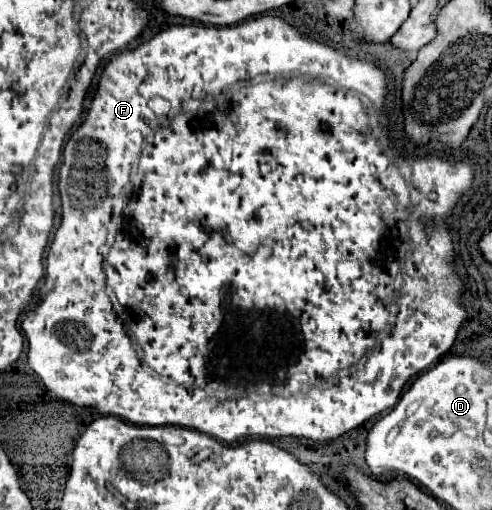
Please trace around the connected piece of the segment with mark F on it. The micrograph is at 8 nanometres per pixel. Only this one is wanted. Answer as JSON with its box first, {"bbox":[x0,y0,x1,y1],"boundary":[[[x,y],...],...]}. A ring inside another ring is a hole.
{"bbox":[22,16,474,444],"boundary":[[[258,16],[258,18],[250,18],[250,20],[244,20],[244,22],[240,22],[240,24],[234,24],[234,26],[208,26],[208,24],[188,24],[188,26],[170,26],[170,28],[166,28],[166,30],[162,30],[162,32],[160,32],[160,34],[156,34],[156,36],[154,36],[154,38],[152,38],[152,40],[148,40],[148,42],[144,42],[144,44],[140,44],[140,46],[138,46],[138,48],[134,48],[134,50],[126,50],[126,52],[120,52],[120,54],[118,54],[118,56],[114,56],[114,58],[112,58],[112,60],[110,60],[110,62],[108,62],[108,66],[106,66],[106,68],[104,68],[104,72],[102,72],[102,78],[100,78],[100,86],[98,86],[98,92],[96,92],[96,96],[94,96],[94,98],[92,98],[92,104],[90,104],[90,112],[88,112],[88,114],[86,114],[86,120],[84,120],[84,122],[82,122],[82,124],[80,124],[80,126],[78,126],[78,128],[76,128],[76,130],[74,130],[74,132],[72,132],[72,134],[70,134],[70,138],[68,138],[68,142],[66,142],[66,148],[64,148],[64,162],[62,162],[62,166],[60,166],[60,170],[58,170],[58,188],[60,188],[60,196],[62,196],[62,224],[60,224],[60,228],[58,228],[58,230],[56,230],[56,234],[54,234],[54,240],[52,240],[52,244],[50,244],[50,252],[48,252],[48,258],[46,258],[46,280],[44,280],[44,286],[42,286],[42,288],[40,288],[40,296],[38,296],[38,302],[36,302],[36,306],[32,306],[32,310],[30,310],[30,312],[28,312],[28,314],[26,314],[26,316],[24,316],[24,320],[22,320],[22,330],[24,330],[24,332],[26,332],[26,338],[28,338],[28,342],[30,342],[30,350],[28,350],[28,364],[30,364],[30,368],[32,368],[32,370],[34,370],[34,372],[36,372],[36,376],[38,376],[38,378],[40,378],[40,380],[42,380],[42,382],[44,382],[44,386],[46,386],[46,388],[48,388],[48,391],[49,391],[49,392],[52,392],[52,394],[54,394],[54,396],[58,396],[58,398],[60,398],[60,400],[62,400],[62,402],[68,402],[68,404],[74,404],[74,406],[82,406],[82,408],[96,408],[96,410],[98,410],[98,412],[100,412],[100,414],[112,414],[112,416],[120,416],[120,418],[122,418],[122,420],[128,420],[128,422],[132,422],[132,424],[138,424],[138,426],[142,426],[142,424],[146,424],[146,426],[166,426],[166,424],[170,424],[170,426],[184,426],[184,428],[192,428],[192,430],[198,430],[198,432],[202,432],[202,434],[208,434],[208,436],[212,436],[212,438],[220,438],[220,440],[224,440],[224,442],[228,442],[228,444],[234,444],[234,442],[236,442],[236,440],[240,440],[240,439],[242,439],[242,438],[245,438],[245,439],[250,439],[250,437],[251,437],[251,439],[267,439],[267,438],[268,438],[268,437],[272,437],[272,438],[282,438],[282,436],[296,436],[296,438],[310,438],[310,440],[316,440],[316,442],[324,442],[324,440],[334,440],[334,438],[338,438],[338,436],[342,436],[342,434],[344,434],[344,432],[350,432],[350,430],[354,430],[354,428],[358,428],[358,426],[362,426],[362,424],[364,424],[364,422],[368,422],[368,420],[370,420],[370,418],[372,418],[372,416],[376,416],[376,414],[380,414],[380,412],[384,412],[384,410],[388,410],[388,408],[392,408],[392,406],[394,406],[394,404],[396,404],[396,402],[398,402],[398,398],[400,398],[400,392],[402,392],[402,388],[404,388],[404,384],[406,384],[406,382],[408,382],[408,380],[410,380],[410,378],[412,378],[412,374],[420,374],[420,372],[422,372],[422,370],[426,370],[426,368],[430,368],[430,366],[432,366],[432,364],[434,364],[434,362],[436,362],[436,360],[438,360],[438,358],[440,358],[440,356],[442,356],[442,354],[446,354],[446,352],[448,352],[448,350],[450,350],[450,346],[452,346],[452,344],[454,344],[454,340],[456,340],[456,336],[458,336],[458,330],[460,330],[460,326],[462,326],[462,324],[464,324],[464,322],[466,322],[466,320],[468,320],[468,312],[466,312],[466,308],[464,308],[464,304],[462,304],[462,298],[464,298],[464,290],[466,290],[466,286],[464,286],[464,282],[462,282],[462,280],[460,280],[460,278],[458,278],[458,274],[456,274],[456,270],[454,270],[454,256],[456,256],[456,250],[454,250],[454,244],[452,244],[452,228],[450,228],[450,224],[448,224],[448,218],[450,218],[450,216],[452,216],[452,210],[454,210],[454,206],[456,206],[456,204],[458,204],[458,202],[460,202],[460,198],[462,198],[462,196],[464,196],[464,192],[468,192],[468,190],[470,190],[470,188],[472,188],[472,182],[474,182],[474,168],[472,168],[472,164],[468,164],[468,162],[466,162],[466,160],[456,160],[456,158],[452,158],[452,156],[426,156],[426,158],[414,158],[414,159],[413,159],[413,160],[408,160],[408,159],[406,159],[406,158],[404,158],[404,157],[403,157],[403,156],[402,156],[402,155],[400,155],[400,154],[399,154],[399,152],[398,152],[398,151],[397,151],[397,149],[396,149],[396,148],[394,148],[394,147],[393,147],[393,145],[392,145],[392,149],[391,149],[391,147],[390,147],[390,141],[389,141],[389,139],[388,139],[388,136],[387,136],[387,132],[386,132],[386,131],[384,131],[384,128],[383,128],[383,127],[384,127],[384,126],[387,126],[387,124],[388,124],[388,117],[387,117],[387,115],[386,115],[386,114],[385,114],[385,113],[384,113],[384,111],[383,111],[383,108],[384,108],[384,106],[385,106],[385,100],[386,100],[386,95],[387,95],[387,94],[388,94],[388,86],[386,86],[386,76],[384,76],[384,72],[382,72],[382,70],[380,70],[380,68],[378,68],[378,66],[376,66],[376,64],[374,64],[374,62],[368,62],[368,60],[360,60],[360,58],[350,58],[350,56],[346,56],[346,54],[342,54],[342,52],[338,52],[338,50],[336,50],[336,48],[332,48],[332,46],[328,46],[328,44],[326,44],[326,42],[318,42],[318,40],[316,40],[316,38],[314,38],[314,36],[310,36],[310,34],[306,34],[306,32],[302,32],[302,30],[298,30],[298,28],[296,28],[296,26],[292,26],[292,24],[288,24],[288,22],[286,22],[286,20],[284,20],[284,18],[278,18],[278,16]],[[260,74],[266,74],[266,76],[296,76],[296,78],[288,78],[288,80],[262,80],[262,82],[258,82],[258,83],[257,83],[257,84],[249,84],[249,85],[247,85],[247,86],[244,86],[244,87],[242,87],[242,88],[241,88],[241,89],[240,89],[240,91],[239,91],[239,92],[227,92],[227,91],[229,91],[229,90],[230,90],[230,88],[231,88],[231,87],[232,87],[232,84],[238,84],[238,82],[240,82],[240,80],[252,80],[252,78],[254,78],[254,76],[260,76]],[[206,92],[220,92],[220,94],[216,94],[216,96],[208,96],[208,100],[204,100],[204,104],[200,104],[200,112],[192,112],[192,108],[196,108],[196,102],[194,102],[194,98],[198,98],[198,100],[199,100],[199,101],[201,101],[201,100],[202,100],[202,95],[203,95],[203,96],[204,96],[204,95],[206,95]],[[174,116],[176,116],[176,120],[172,120],[172,128],[160,128],[160,118],[158,118],[158,117],[164,117],[164,118],[163,118],[163,119],[162,119],[162,122],[168,122],[168,117],[169,117],[169,118],[174,118]],[[350,136],[352,136],[352,146],[356,146],[356,154],[350,154]],[[410,167],[412,167],[412,168],[414,168],[414,174],[412,174],[412,186],[413,186],[413,187],[414,187],[414,188],[416,188],[416,190],[418,190],[418,192],[420,192],[420,194],[422,194],[422,200],[420,200],[420,198],[419,198],[419,193],[417,193],[417,191],[414,191],[414,190],[413,190],[413,191],[412,191],[412,192],[411,192],[411,190],[410,190],[410,187],[409,187],[409,185],[408,185],[408,181],[407,181],[407,179],[406,179],[406,178],[405,178],[405,177],[404,177],[404,176],[403,176],[403,172],[400,172],[400,170],[399,170],[399,168],[410,168]],[[419,200],[420,200],[420,204],[418,204],[418,208],[416,208],[416,210],[415,210],[415,208],[411,208],[411,205],[412,205],[412,204],[410,204],[410,203],[415,203],[415,204],[416,204],[416,203],[418,203],[418,201],[419,201]],[[413,214],[414,214],[414,222],[412,222],[412,224],[410,224],[410,225],[408,225],[408,218],[410,218],[410,216],[412,216],[412,215],[413,215]],[[109,224],[120,224],[120,226],[118,226],[118,232],[116,232],[116,236],[114,236],[114,244],[112,244],[112,246],[110,246],[110,252],[108,252],[108,254],[106,254],[106,258],[104,258],[104,256],[102,256],[102,253],[101,253],[101,252],[100,252],[100,247],[102,247],[102,244],[104,244],[104,242],[105,242],[105,243],[106,243],[106,241],[107,241],[107,239],[110,239],[110,236],[111,236],[111,235],[110,235],[110,229],[109,229]],[[411,238],[412,238],[412,242],[414,242],[414,250],[412,250],[412,254],[410,254],[410,258],[408,258],[408,267],[406,267],[406,265],[404,265],[404,258],[405,258],[405,256],[406,256],[406,253],[407,253],[407,251],[408,251],[408,250],[409,250],[409,247],[410,247],[410,244],[411,244],[411,243],[412,243],[412,242],[411,242],[411,241],[410,241],[410,239],[411,239]],[[102,258],[104,258],[104,260],[106,260],[106,264],[108,264],[108,268],[106,268],[106,274],[104,274],[104,270],[102,270]],[[403,269],[408,269],[408,271],[407,271],[407,272],[408,272],[408,276],[406,276],[406,284],[404,284],[404,288],[402,288],[402,292],[404,292],[404,298],[400,298],[400,300],[398,300],[398,306],[400,306],[400,312],[398,312],[398,318],[396,318],[396,324],[394,324],[394,328],[392,328],[392,334],[391,334],[391,322],[390,322],[390,312],[388,312],[388,310],[386,310],[386,308],[384,308],[384,296],[388,296],[388,292],[392,292],[392,290],[394,290],[394,278],[396,278],[396,276],[397,276],[397,275],[399,275],[399,273],[400,273],[400,272],[401,272],[401,271],[403,271]],[[106,284],[108,284],[108,286],[110,286],[110,288],[112,288],[112,290],[114,290],[114,294],[116,294],[116,298],[118,298],[118,302],[120,302],[120,306],[122,306],[122,314],[120,314],[120,318],[122,318],[122,322],[124,322],[124,326],[126,326],[126,328],[128,328],[128,330],[130,330],[130,334],[132,334],[132,336],[134,336],[134,342],[136,342],[136,344],[138,344],[138,346],[140,346],[140,348],[142,348],[142,352],[144,352],[144,360],[148,360],[148,366],[150,366],[150,368],[152,368],[152,370],[156,370],[156,374],[160,374],[160,376],[164,376],[164,378],[172,378],[172,380],[174,380],[174,382],[178,382],[178,384],[180,384],[180,386],[178,386],[178,384],[174,384],[174,382],[164,382],[164,380],[162,380],[162,378],[156,378],[156,376],[152,376],[152,372],[150,372],[150,370],[148,370],[148,368],[146,368],[146,366],[142,366],[142,362],[140,362],[140,360],[138,360],[138,356],[136,356],[136,350],[134,350],[134,348],[132,348],[132,340],[130,340],[130,338],[128,338],[128,334],[126,334],[126,332],[124,332],[124,326],[122,326],[122,322],[120,322],[120,320],[118,320],[118,318],[116,318],[116,314],[114,314],[114,310],[112,310],[112,304],[110,304],[110,300],[108,300],[108,296],[106,296]],[[362,366],[364,366],[364,370],[360,370],[360,372],[354,372],[354,374],[352,374],[352,376],[342,376],[342,378],[340,378],[340,380],[338,380],[338,384],[328,384],[328,380],[330,380],[330,378],[334,378],[334,376],[338,376],[338,372],[342,372],[342,370],[348,370],[348,368],[352,368],[352,370],[356,370],[356,368],[362,368]],[[208,382],[213,382],[213,386],[214,386],[214,388],[217,388],[217,387],[218,387],[218,390],[219,390],[219,386],[218,386],[218,384],[228,384],[228,386],[234,386],[234,388],[244,388],[244,390],[246,390],[246,388],[252,388],[252,386],[258,386],[258,384],[264,384],[264,393],[257,393],[257,392],[255,392],[255,393],[254,393],[254,402],[250,402],[250,400],[246,400],[246,399],[247,399],[247,398],[248,398],[248,399],[250,399],[250,398],[251,398],[251,396],[250,396],[250,395],[249,395],[249,394],[241,394],[241,395],[240,395],[240,396],[241,396],[241,397],[240,397],[240,400],[228,400],[228,399],[227,399],[227,393],[219,393],[219,392],[218,392],[218,393],[217,393],[217,392],[216,392],[216,395],[213,395],[213,396],[216,396],[216,397],[217,397],[217,398],[210,398],[210,396],[206,396],[206,392],[204,392],[204,386],[206,386],[206,384],[208,384]]]}

